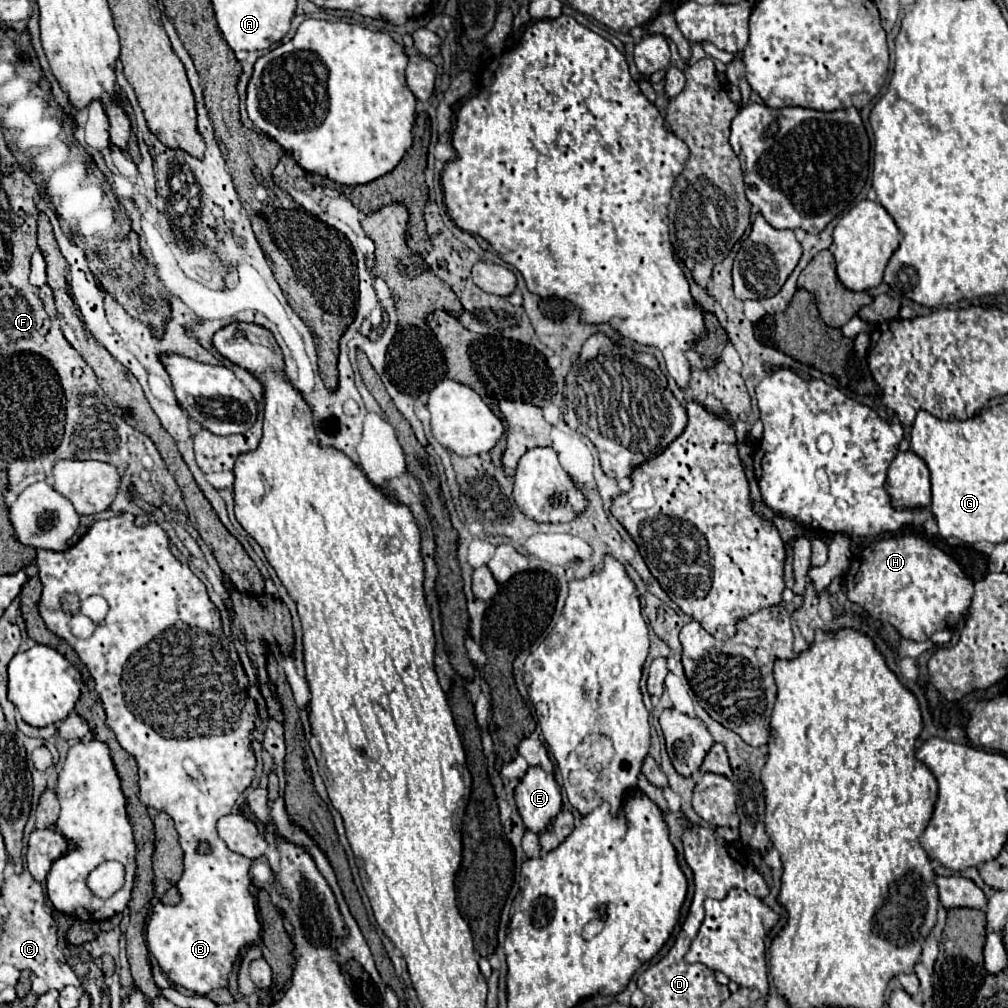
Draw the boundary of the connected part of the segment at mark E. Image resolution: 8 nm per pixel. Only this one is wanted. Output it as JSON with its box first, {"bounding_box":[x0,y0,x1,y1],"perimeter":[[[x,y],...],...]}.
{"bounding_box":[515,766,561,834],"perimeter":[[[531,766],[515,788],[515,802],[527,830],[541,834],[561,810],[561,788],[553,774]]]}

